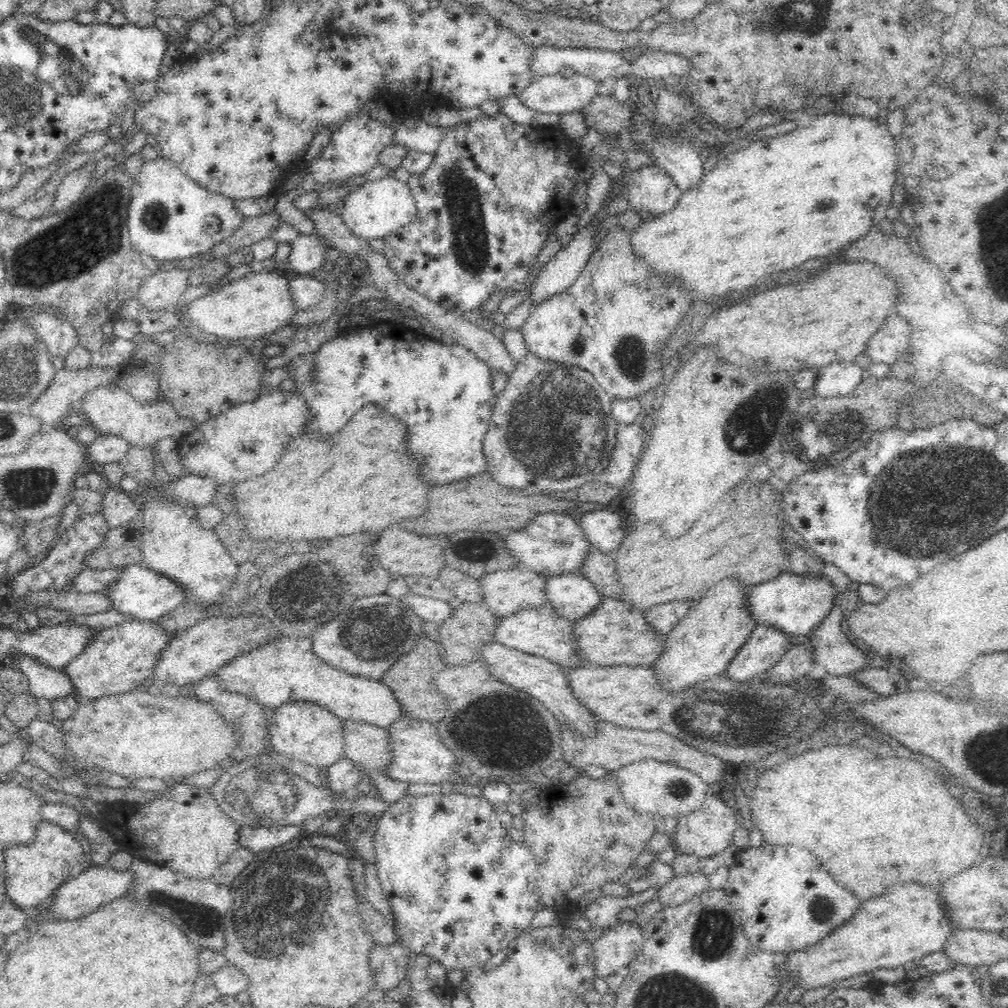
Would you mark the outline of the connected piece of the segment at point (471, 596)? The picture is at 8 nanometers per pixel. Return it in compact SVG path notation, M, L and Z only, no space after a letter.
M444 567L437 574L438 579L446 588L449 588L456 597L465 602L480 603L483 600L483 588L479 579L472 578L461 570Z

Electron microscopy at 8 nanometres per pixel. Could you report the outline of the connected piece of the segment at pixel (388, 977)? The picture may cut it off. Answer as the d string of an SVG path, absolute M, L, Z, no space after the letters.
M375 944L370 952L370 966L376 987L388 991L398 986L405 978L405 966L414 956L414 951L404 945Z

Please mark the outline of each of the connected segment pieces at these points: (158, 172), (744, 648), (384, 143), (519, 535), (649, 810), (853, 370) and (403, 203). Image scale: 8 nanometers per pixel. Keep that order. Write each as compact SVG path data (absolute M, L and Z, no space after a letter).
M160 156L154 160L145 161L140 172L133 175L133 179L127 227L131 243L139 255L178 264L183 258L200 256L204 252L213 251L216 244L228 238L247 218L236 210L234 199L202 188L196 181L186 176L169 158Z
M765 624L756 626L729 662L725 675L734 682L746 682L763 676L794 646L790 637Z
M350 113L332 132L330 142L323 146L321 153L311 160L307 171L316 182L328 184L335 180L348 181L352 176L362 176L379 164L382 150L392 143L394 137L392 124L382 124L369 114Z
M558 512L537 514L525 527L509 531L503 539L506 548L517 562L525 564L527 569L533 572L546 576L577 574L577 570L592 549L576 519Z
M640 760L615 771L618 786L628 807L646 815L676 817L688 815L702 806L713 788L697 774L668 762Z
M840 361L822 367L813 389L818 397L848 396L866 377L867 374L855 362Z
M388 176L374 181L366 180L364 184L351 188L337 211L344 224L365 241L373 238L384 239L386 235L412 221L417 214L416 202L408 184Z

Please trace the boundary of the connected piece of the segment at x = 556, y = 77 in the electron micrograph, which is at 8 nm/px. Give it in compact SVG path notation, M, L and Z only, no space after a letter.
M560 73L546 74L530 81L517 96L520 102L544 114L564 115L581 111L597 94L600 80L575 73L570 78Z

